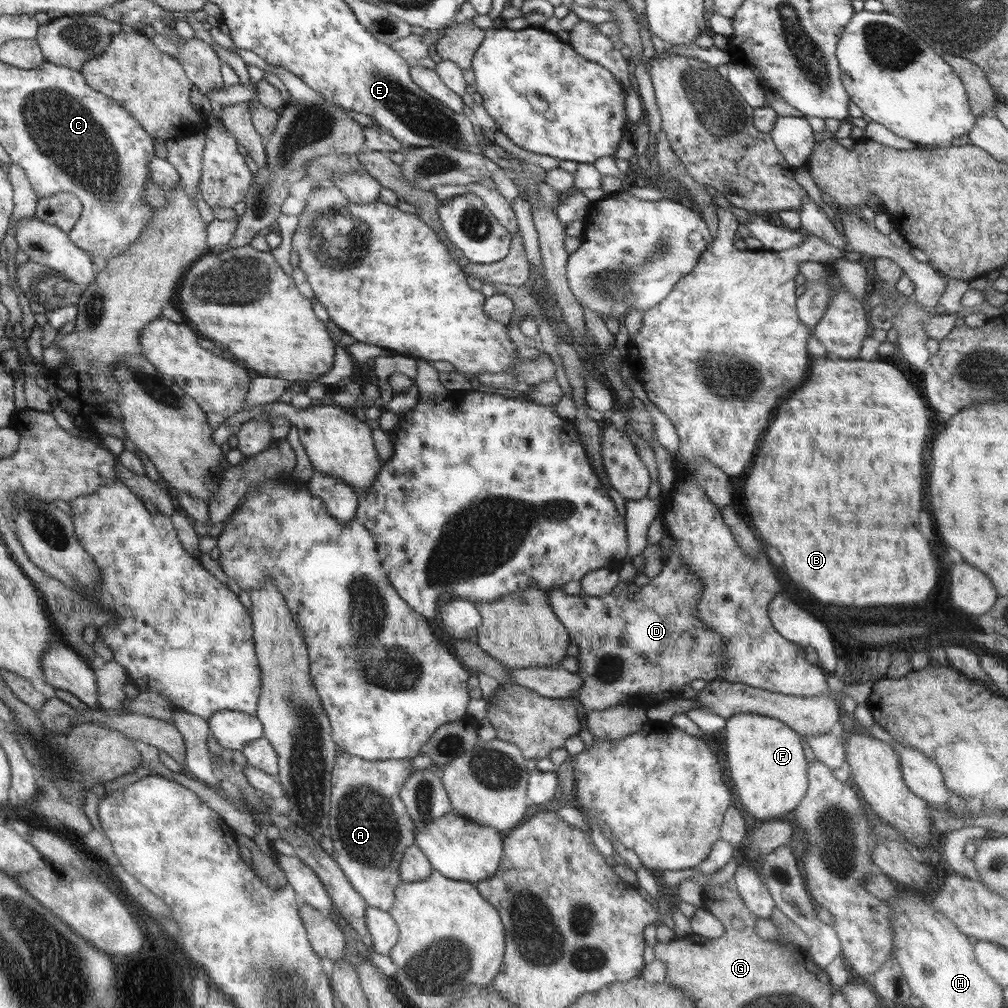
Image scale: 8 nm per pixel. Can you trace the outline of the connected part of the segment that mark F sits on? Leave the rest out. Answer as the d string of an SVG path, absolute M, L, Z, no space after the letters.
M762 714L730 716L724 727L724 754L728 770L744 810L758 820L789 816L807 793L808 763L800 733L784 722Z

